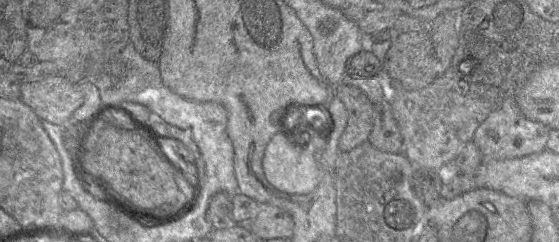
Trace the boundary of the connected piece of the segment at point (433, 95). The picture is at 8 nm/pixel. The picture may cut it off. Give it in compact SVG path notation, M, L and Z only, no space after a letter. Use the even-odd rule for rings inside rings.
M451 68L430 85L418 90L406 90L393 84L389 103L403 138L402 154L415 167L437 171L455 162L463 146L474 140L478 127L501 106L506 96L496 86L464 82Z

